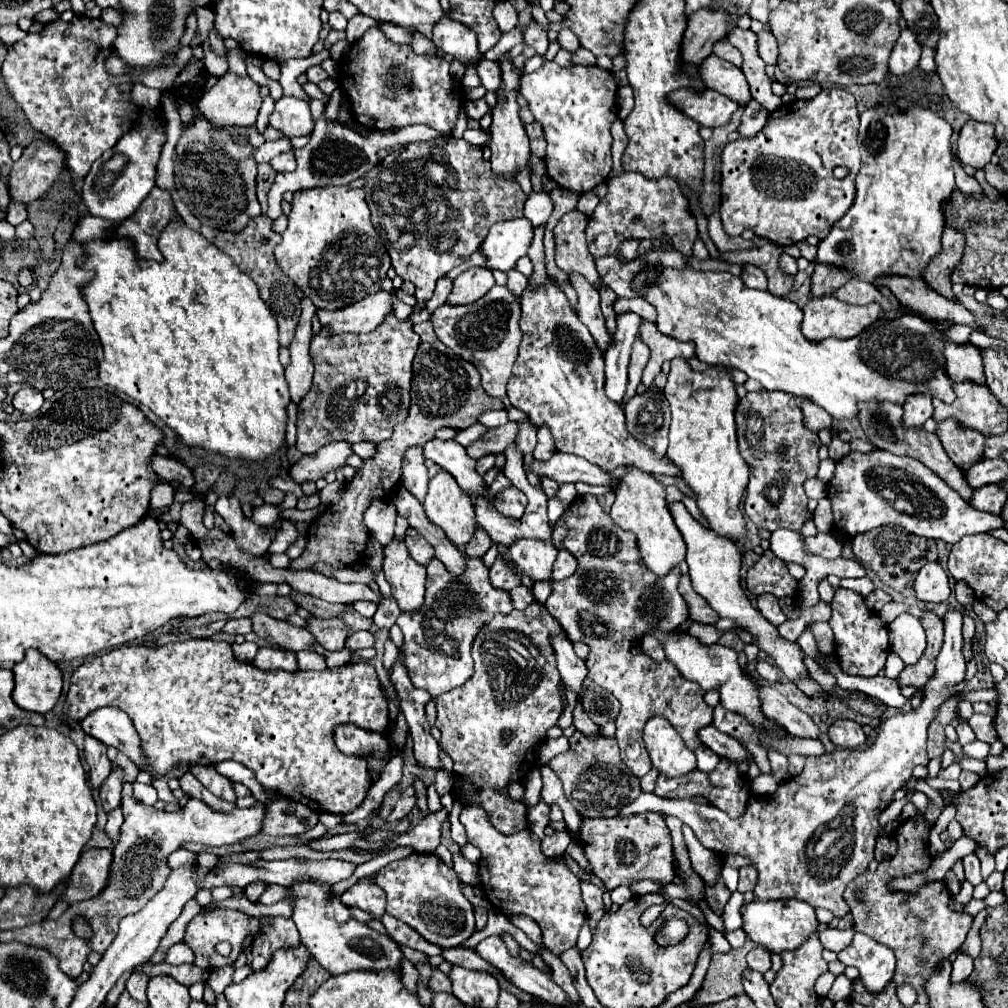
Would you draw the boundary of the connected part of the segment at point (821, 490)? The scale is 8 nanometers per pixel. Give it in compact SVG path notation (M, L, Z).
M811 478L811 480L805 482L805 494L807 494L809 498L815 498L815 500L825 498L825 492L827 492L825 482L821 482L819 478Z

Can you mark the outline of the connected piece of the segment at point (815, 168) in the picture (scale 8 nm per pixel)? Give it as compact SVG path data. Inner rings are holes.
M825 88L811 100L793 100L793 102L783 104L781 108L777 108L775 112L771 112L769 118L767 118L767 124L763 126L763 130L757 132L755 136L737 138L735 142L729 142L723 148L723 152L721 152L721 208L719 208L719 216L721 216L721 222L723 222L725 234L739 236L743 230L751 230L755 236L761 236L761 238L765 238L765 240L781 246L781 248L797 244L797 242L803 242L807 236L817 236L819 240L823 240L829 234L829 230L833 228L833 224L847 214L847 210L853 206L853 200L855 200L855 176L859 174L859 168L861 168L859 144L857 144L857 128L859 128L859 116L857 116L853 94L849 94L843 88ZM841 164L849 166L851 172L849 172L847 178L837 180L833 176L833 168L841 166Z

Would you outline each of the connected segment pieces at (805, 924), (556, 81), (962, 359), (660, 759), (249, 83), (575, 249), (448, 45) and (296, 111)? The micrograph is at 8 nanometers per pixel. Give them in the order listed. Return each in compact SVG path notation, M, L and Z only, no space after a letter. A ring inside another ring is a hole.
M789 898L783 902L761 902L761 900L745 902L741 906L741 916L743 916L745 934L755 944L777 954L799 948L807 940L807 936L817 932L817 924L819 924L815 918L815 910L807 906L807 902L799 902L795 898Z
M543 62L543 66L531 74L521 76L521 88L519 92L527 98L529 110L533 112L535 120L543 124L545 140L547 140L547 156L545 166L547 174L567 190L573 190L577 194L593 190L597 184L605 182L611 172L611 122L617 118L617 82L613 80L613 74L609 70L603 70L599 66L571 66L561 68L555 62Z
M947 344L943 350L943 358L945 358L945 372L953 382L963 382L963 380L973 380L979 384L985 382L983 358L977 346Z
M653 716L643 728L643 742L653 768L667 776L683 776L695 770L695 754L685 746L683 738L663 716Z
M227 70L197 102L199 112L215 126L255 126L261 94L249 76Z
M567 212L555 226L555 264L563 272L579 272L591 284L597 284L599 274L585 242L587 216L581 212Z
M447 14L433 26L433 44L445 54L455 56L459 62L479 62L479 50L475 42L475 32L461 22L455 22Z
M283 96L275 102L275 110L269 116L269 126L285 136L309 136L313 130L313 118L309 104L299 98Z

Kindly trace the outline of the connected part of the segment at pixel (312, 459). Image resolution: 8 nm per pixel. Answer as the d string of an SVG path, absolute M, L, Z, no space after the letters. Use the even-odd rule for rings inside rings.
M331 442L331 444L323 446L317 454L301 456L301 460L289 468L289 476L297 484L315 482L315 480L323 478L327 472L343 466L349 456L351 456L351 444Z

